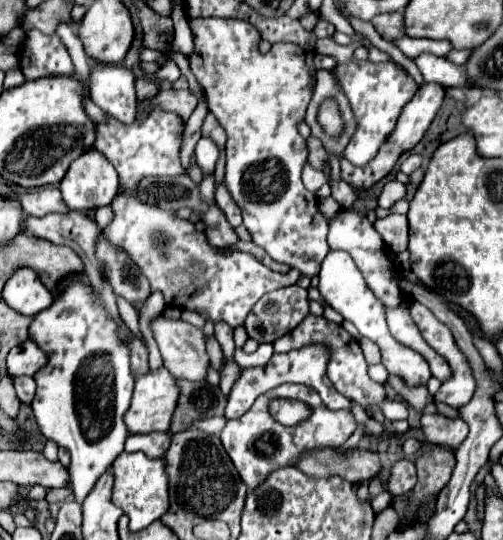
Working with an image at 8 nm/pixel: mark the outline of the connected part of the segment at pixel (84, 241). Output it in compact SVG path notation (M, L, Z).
M70 210L66 214L48 214L48 216L42 216L42 218L36 218L36 216L28 216L24 218L24 232L28 232L30 236L36 236L36 238L44 238L44 240L50 240L54 244L62 244L62 246L68 246L72 248L84 262L84 272L88 274L92 286L100 292L104 304L106 304L106 310L112 318L120 320L120 314L118 314L118 308L116 308L116 296L112 294L112 288L102 280L98 268L100 268L100 262L96 260L94 256L94 246L96 246L96 240L98 240L98 226L92 218L86 216L86 212L76 212L76 210Z

